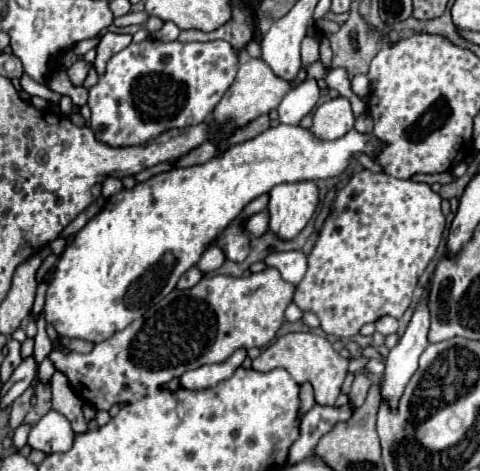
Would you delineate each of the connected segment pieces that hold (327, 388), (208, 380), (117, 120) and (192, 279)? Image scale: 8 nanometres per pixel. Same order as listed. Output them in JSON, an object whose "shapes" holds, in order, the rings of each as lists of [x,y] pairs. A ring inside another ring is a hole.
{"shapes":[[[[287,333],[275,339],[269,347],[265,347],[261,355],[253,359],[251,367],[257,371],[271,371],[275,367],[283,367],[291,373],[291,377],[299,385],[305,381],[311,381],[315,389],[315,401],[319,405],[333,405],[347,377],[347,365],[349,365],[349,359],[341,357],[325,337],[313,335],[313,333]]],[[[237,349],[227,361],[217,363],[217,365],[201,365],[197,369],[191,369],[181,375],[181,387],[185,389],[207,389],[217,385],[219,381],[227,379],[233,375],[233,371],[243,365],[247,357],[247,349]]],[[[145,39],[131,43],[111,57],[105,75],[89,89],[89,125],[99,141],[113,147],[141,145],[163,131],[197,125],[207,119],[233,83],[237,63],[239,53],[227,41],[159,43]]],[[[191,267],[177,283],[177,289],[189,289],[189,287],[195,287],[199,281],[201,281],[203,273],[197,269],[197,267]]]]}

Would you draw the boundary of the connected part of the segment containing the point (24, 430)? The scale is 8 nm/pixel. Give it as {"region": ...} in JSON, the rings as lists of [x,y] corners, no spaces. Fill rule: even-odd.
{"region":[[[19,425],[17,429],[15,429],[15,433],[13,433],[13,447],[19,451],[21,447],[25,447],[27,445],[27,435],[29,435],[29,425]]]}

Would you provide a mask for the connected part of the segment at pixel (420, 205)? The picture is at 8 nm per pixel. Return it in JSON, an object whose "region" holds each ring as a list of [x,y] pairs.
{"region":[[[367,169],[355,173],[349,183],[337,191],[335,203],[341,203],[341,217],[327,219],[323,223],[317,243],[307,257],[307,273],[297,285],[293,301],[301,311],[315,313],[325,333],[349,339],[357,335],[365,323],[373,323],[379,317],[403,317],[421,273],[437,253],[445,231],[445,215],[441,211],[439,193],[435,193],[427,183],[411,179],[403,181],[387,173],[371,173]]]}

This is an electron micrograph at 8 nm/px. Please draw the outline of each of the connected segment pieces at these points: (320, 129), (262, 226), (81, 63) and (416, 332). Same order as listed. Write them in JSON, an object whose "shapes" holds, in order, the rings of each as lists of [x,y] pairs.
{"shapes":[[[[337,97],[337,99],[325,101],[323,105],[317,107],[317,111],[313,113],[313,125],[309,131],[317,139],[331,141],[331,139],[339,139],[347,131],[351,131],[353,123],[355,123],[355,117],[351,113],[349,99]]],[[[261,211],[261,213],[253,215],[253,217],[249,217],[249,221],[247,221],[245,229],[247,229],[251,235],[263,235],[263,233],[267,231],[267,221],[269,221],[267,213],[265,213],[265,211]]],[[[79,59],[79,61],[75,61],[71,67],[69,67],[69,79],[73,81],[73,85],[81,85],[85,79],[87,79],[87,73],[89,73],[89,69],[91,69],[93,65],[91,63],[87,63],[85,59]]],[[[423,303],[415,313],[405,329],[401,341],[389,351],[389,357],[385,361],[385,371],[383,371],[383,381],[381,381],[381,397],[389,405],[391,411],[397,411],[399,399],[413,377],[413,373],[419,367],[419,357],[423,349],[427,349],[427,331],[429,331],[429,313],[427,305]]]]}

